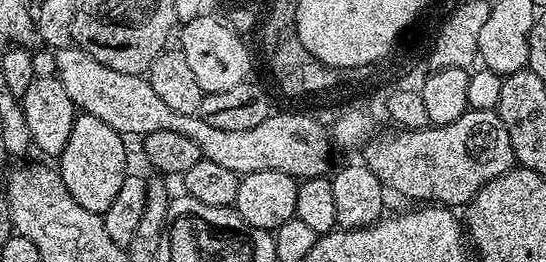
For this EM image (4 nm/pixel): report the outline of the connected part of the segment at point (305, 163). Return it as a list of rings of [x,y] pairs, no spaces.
[[[68,47],[58,50],[55,54],[57,67],[55,68],[59,81],[65,87],[69,99],[73,99],[76,110],[93,115],[101,119],[101,123],[109,123],[113,131],[124,135],[132,133],[136,139],[148,137],[153,131],[177,131],[179,135],[185,135],[185,139],[193,139],[199,148],[199,156],[205,160],[212,160],[218,166],[227,167],[238,175],[246,175],[253,171],[281,171],[296,179],[320,176],[321,170],[327,171],[332,168],[331,149],[333,150],[333,137],[330,132],[323,130],[319,121],[314,121],[307,113],[279,113],[272,112],[265,119],[265,123],[257,123],[257,127],[249,127],[249,131],[221,131],[221,127],[213,127],[205,123],[198,115],[181,115],[173,111],[153,91],[150,80],[146,76],[137,73],[126,73],[125,71],[113,71],[113,67],[105,67],[97,63],[97,59],[89,56],[84,49]]]

